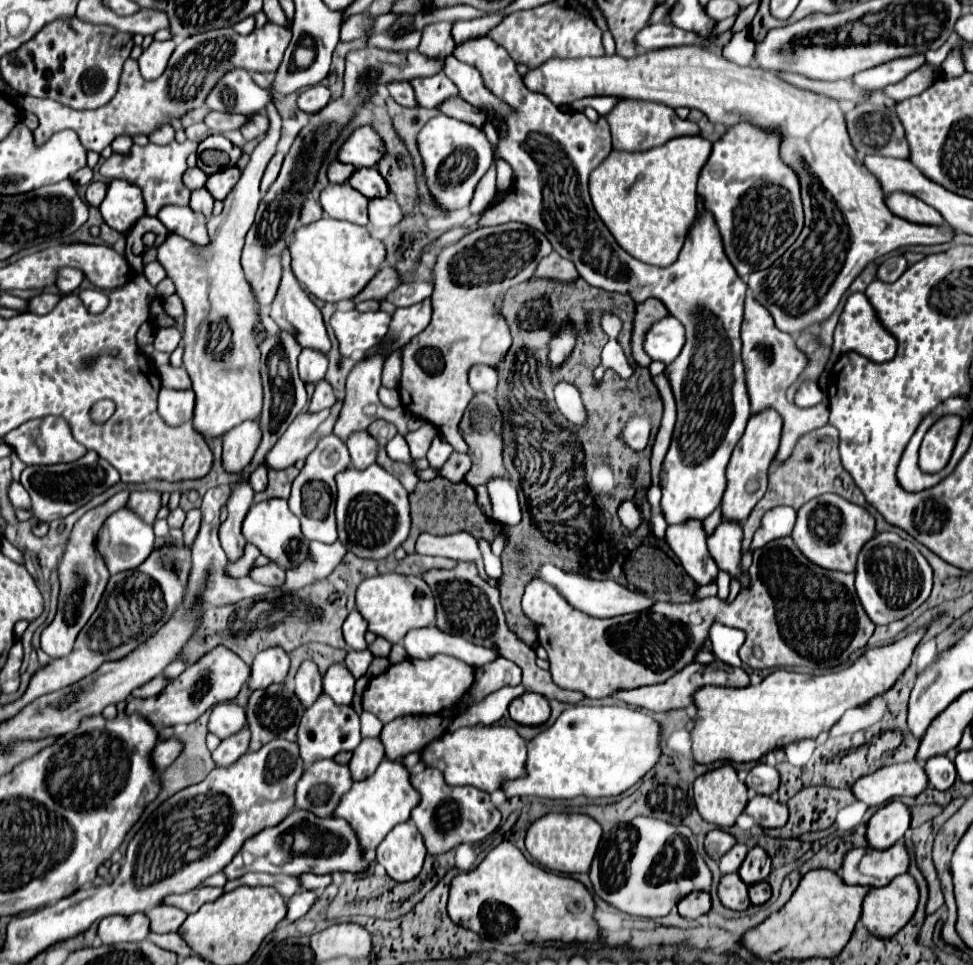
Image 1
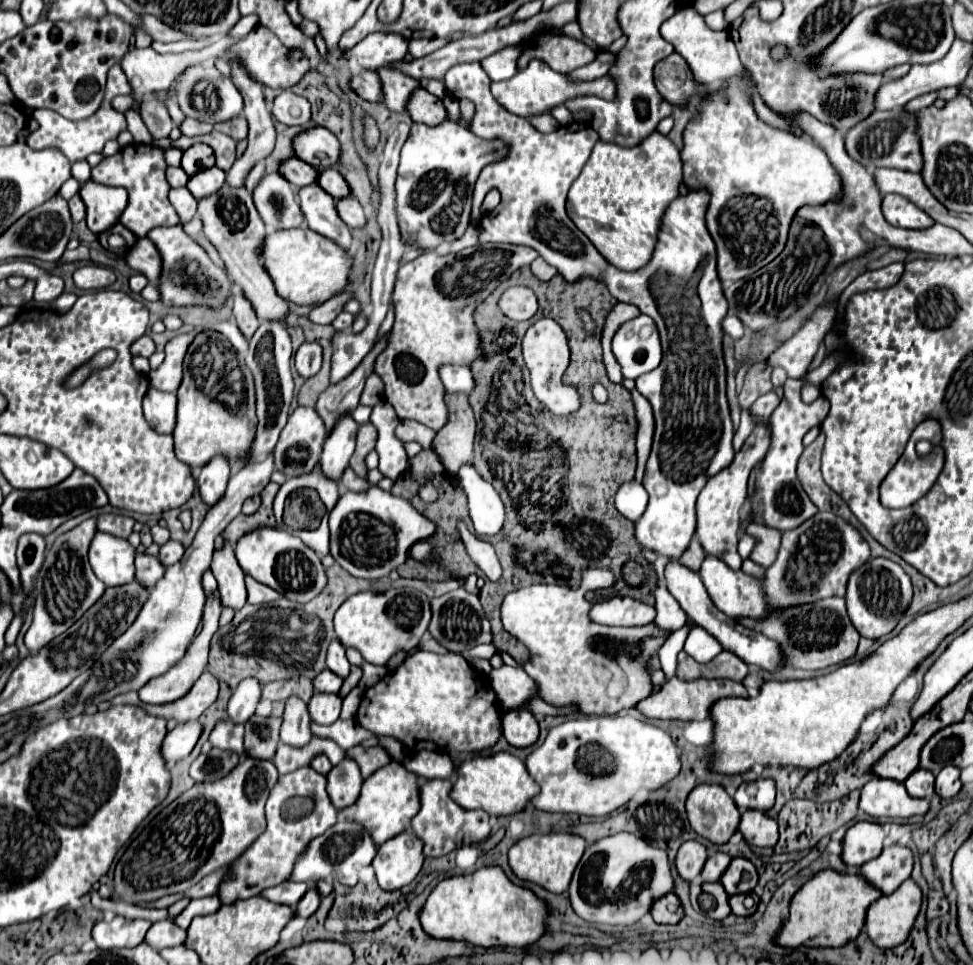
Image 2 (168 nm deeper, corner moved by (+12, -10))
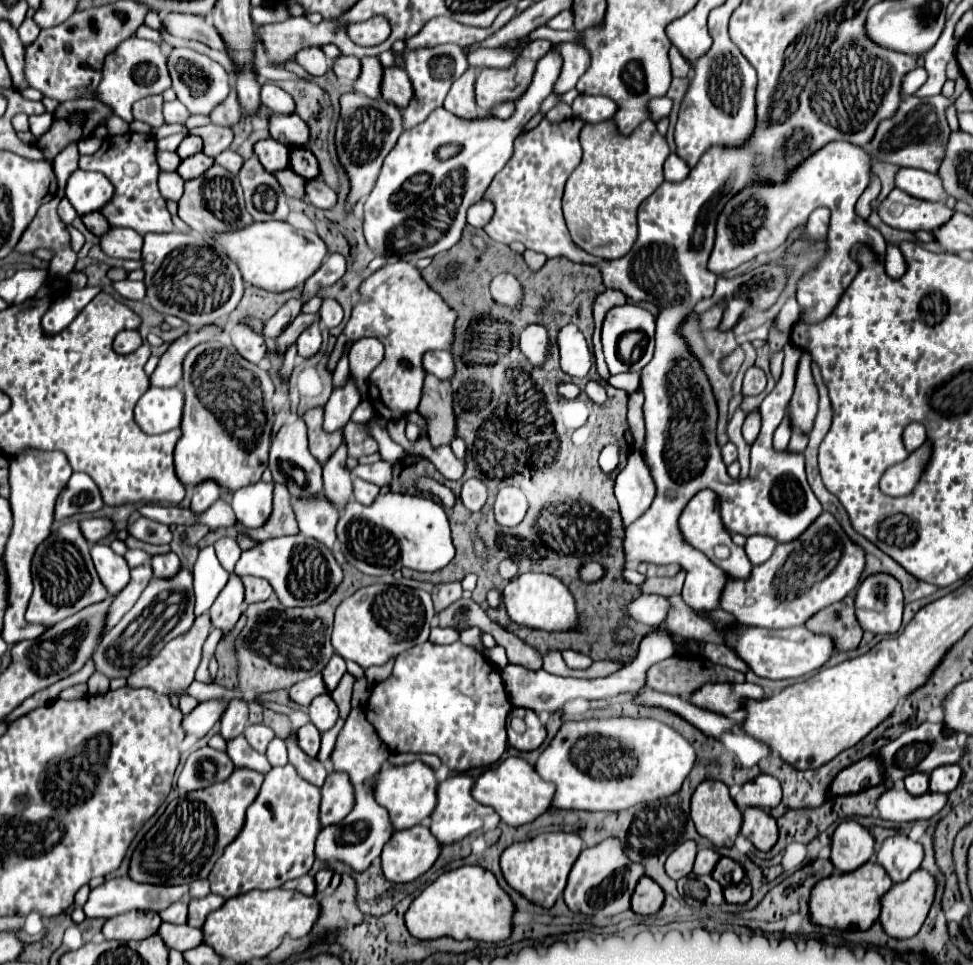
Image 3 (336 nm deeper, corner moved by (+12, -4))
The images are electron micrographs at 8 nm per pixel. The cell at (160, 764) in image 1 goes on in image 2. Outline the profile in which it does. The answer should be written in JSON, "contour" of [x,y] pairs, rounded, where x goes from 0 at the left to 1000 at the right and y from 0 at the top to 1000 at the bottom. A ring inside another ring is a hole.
{"contour":[[[195,747],[189,751],[181,751],[166,768],[164,780],[171,789],[171,793],[177,793],[189,784],[195,782],[195,778],[199,776],[203,764],[208,760],[208,751],[203,747]]]}

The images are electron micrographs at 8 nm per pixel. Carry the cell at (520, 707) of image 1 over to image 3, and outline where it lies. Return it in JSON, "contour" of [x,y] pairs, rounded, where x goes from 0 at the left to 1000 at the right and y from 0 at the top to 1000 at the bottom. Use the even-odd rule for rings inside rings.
{"contour":[[[541,737],[539,747],[541,747],[541,758],[536,762],[522,755],[522,770],[532,778],[549,778],[559,770],[561,753],[555,749],[555,745],[549,737]]]}

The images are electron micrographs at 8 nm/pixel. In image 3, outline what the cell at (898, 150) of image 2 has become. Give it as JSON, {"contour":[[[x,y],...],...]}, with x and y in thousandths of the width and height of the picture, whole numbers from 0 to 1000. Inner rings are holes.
{"contour":[[[962,98],[962,101],[952,101],[952,103],[931,101],[925,107],[923,119],[904,127],[896,144],[896,150],[892,150],[896,165],[904,165],[904,167],[919,169],[925,173],[939,173],[954,179],[964,179],[966,169],[972,161],[972,148],[976,142],[972,113],[980,109],[980,103],[983,98],[980,101]]]}

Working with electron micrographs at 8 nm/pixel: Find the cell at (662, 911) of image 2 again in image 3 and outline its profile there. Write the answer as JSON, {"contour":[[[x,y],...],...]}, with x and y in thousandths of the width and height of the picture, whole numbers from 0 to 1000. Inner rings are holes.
{"contour":[[[658,909],[658,915],[654,917],[650,925],[647,940],[656,948],[670,948],[674,946],[682,936],[682,923],[666,909]]]}

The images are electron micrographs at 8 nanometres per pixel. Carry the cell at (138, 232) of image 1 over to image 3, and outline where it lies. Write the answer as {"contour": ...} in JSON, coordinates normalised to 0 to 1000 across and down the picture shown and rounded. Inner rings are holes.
{"contour":[[[101,219],[84,223],[84,229],[86,229],[86,233],[88,233],[97,244],[101,244],[101,246],[103,246],[111,235],[113,235],[111,231],[107,231],[107,225],[105,225]]]}

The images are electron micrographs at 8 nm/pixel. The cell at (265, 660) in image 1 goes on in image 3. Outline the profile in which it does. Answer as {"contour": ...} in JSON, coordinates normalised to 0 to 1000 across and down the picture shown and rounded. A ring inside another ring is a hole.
{"contour":[[[238,724],[238,726],[234,728],[232,739],[228,741],[226,762],[230,764],[230,768],[236,768],[236,766],[249,762],[253,749],[255,749],[255,728],[253,728],[253,726]]]}

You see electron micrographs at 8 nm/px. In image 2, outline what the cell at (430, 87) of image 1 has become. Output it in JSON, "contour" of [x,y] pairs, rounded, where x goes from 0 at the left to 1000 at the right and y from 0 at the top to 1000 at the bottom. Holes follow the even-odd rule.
{"contour":[[[388,72],[391,82],[395,82],[395,109],[401,115],[417,117],[417,109],[423,96],[432,90],[432,84],[415,80],[415,76],[403,76],[403,72]]]}

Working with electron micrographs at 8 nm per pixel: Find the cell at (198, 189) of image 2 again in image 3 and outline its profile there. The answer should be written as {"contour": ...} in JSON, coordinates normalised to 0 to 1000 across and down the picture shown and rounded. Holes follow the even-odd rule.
{"contour":[[[201,159],[201,161],[193,163],[193,165],[187,165],[187,169],[183,171],[181,177],[185,179],[187,185],[193,188],[193,185],[199,185],[199,181],[208,181],[218,169],[220,169],[218,163],[214,163],[210,159]]]}

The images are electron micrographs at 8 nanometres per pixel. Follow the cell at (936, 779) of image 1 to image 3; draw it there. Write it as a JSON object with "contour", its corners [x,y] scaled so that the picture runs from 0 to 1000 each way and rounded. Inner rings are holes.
{"contour":[[[941,801],[941,803],[933,803],[933,807],[929,807],[933,822],[937,824],[950,824],[954,822],[954,803],[950,801]]]}

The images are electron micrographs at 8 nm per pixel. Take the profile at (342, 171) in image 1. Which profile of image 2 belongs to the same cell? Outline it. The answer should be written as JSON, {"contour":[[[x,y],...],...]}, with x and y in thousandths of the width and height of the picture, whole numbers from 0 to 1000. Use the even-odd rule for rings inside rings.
{"contour":[[[304,163],[292,167],[288,177],[290,177],[290,181],[292,181],[300,192],[304,192],[306,196],[308,196],[308,194],[314,194],[314,192],[327,190],[327,181],[329,181],[321,171],[312,169],[312,167],[304,165]]]}

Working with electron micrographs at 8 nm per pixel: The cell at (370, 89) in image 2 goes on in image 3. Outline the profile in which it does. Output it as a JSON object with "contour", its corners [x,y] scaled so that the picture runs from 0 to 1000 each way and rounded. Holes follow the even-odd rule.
{"contour":[[[349,57],[343,65],[341,65],[341,74],[345,80],[351,80],[351,82],[358,82],[358,84],[364,84],[366,78],[370,76],[370,63],[366,59],[356,59],[356,57]]]}

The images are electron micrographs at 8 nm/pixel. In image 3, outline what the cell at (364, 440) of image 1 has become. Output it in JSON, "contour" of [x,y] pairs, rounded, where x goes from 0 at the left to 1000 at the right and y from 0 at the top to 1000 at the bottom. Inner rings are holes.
{"contour":[[[364,496],[364,517],[372,523],[382,523],[388,515],[388,505],[382,505],[382,501],[374,501],[372,496]]]}

